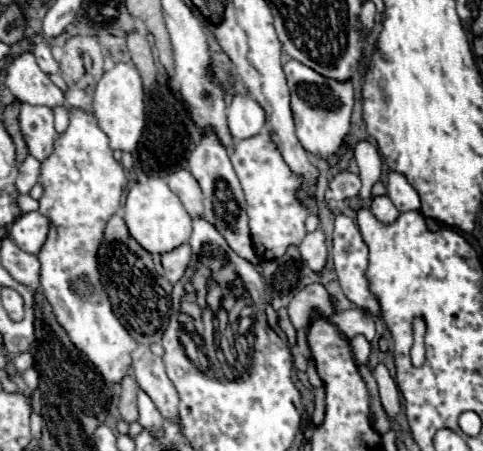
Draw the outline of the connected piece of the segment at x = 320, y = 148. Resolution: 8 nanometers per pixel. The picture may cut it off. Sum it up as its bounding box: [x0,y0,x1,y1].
[282,59,354,157]

